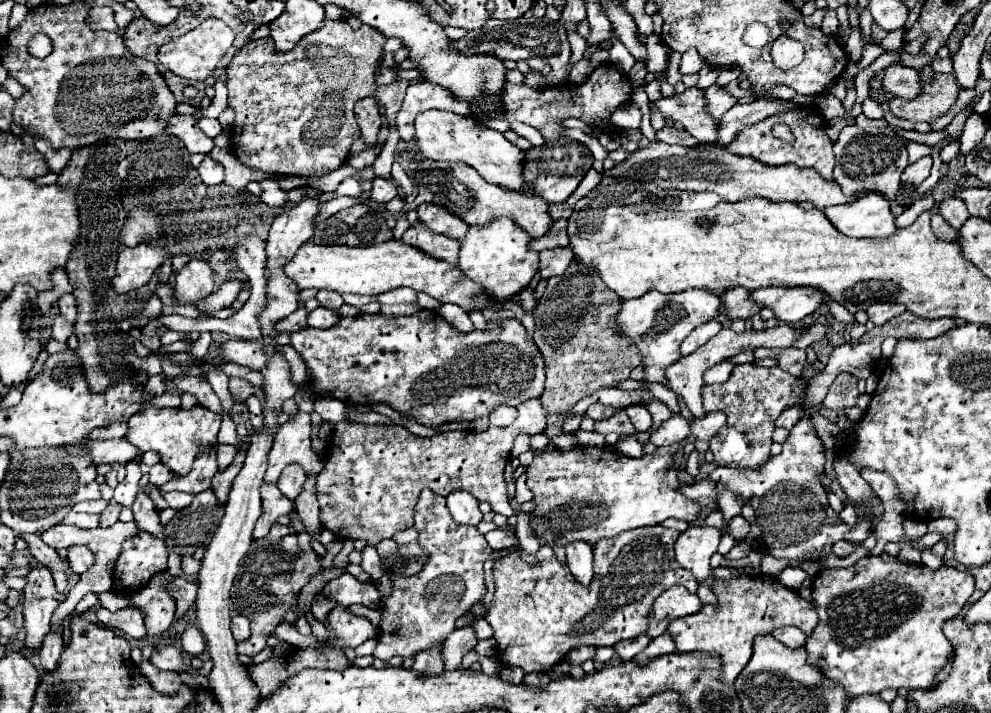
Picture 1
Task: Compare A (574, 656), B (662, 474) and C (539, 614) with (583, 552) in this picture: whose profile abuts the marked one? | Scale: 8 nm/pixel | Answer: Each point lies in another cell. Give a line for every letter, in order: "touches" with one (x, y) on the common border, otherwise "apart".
A: apart
B: touches (579, 540)
C: touches (592, 569)

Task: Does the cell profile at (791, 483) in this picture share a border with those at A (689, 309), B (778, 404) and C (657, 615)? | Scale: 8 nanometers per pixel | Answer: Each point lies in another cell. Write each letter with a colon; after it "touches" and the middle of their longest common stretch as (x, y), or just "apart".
A: apart
B: touches (746, 468)
C: apart

